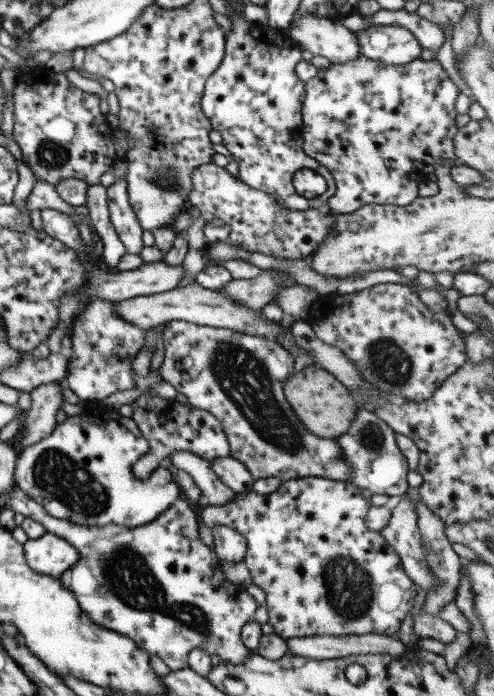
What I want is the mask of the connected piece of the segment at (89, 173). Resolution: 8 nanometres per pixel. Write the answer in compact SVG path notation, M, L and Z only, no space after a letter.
M47 67L32 69L18 74L12 91L14 102L13 139L21 148L22 162L34 172L35 182L48 182L56 187L60 180L74 178L88 183L89 186L100 184L100 176L111 170L119 158L116 155L112 138L114 128L109 124L107 115L100 108L98 94L85 92L74 86L64 72L56 73Z

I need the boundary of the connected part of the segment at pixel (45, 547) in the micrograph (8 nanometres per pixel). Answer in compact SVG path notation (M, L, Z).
M46 532L36 540L28 539L24 544L24 558L28 566L38 574L59 577L78 561L80 554L64 538Z

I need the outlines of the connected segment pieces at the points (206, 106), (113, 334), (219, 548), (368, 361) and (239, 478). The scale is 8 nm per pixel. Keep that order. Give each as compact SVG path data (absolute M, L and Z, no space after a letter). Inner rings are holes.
M233 15L232 29L226 34L225 54L220 66L208 77L201 98L201 109L210 119L213 130L222 136L222 144L230 151L231 160L238 164L238 178L250 188L270 194L282 208L288 210L310 210L320 208L336 192L333 174L316 159L308 156L302 148L304 144L304 122L302 105L306 96L306 86L296 76L296 65L302 61L300 44L283 30L274 30L264 24L252 23L245 16ZM310 169L323 176L327 182L324 194L316 198L304 198L296 194L293 176L298 170Z
M90 300L74 318L69 330L72 340L72 356L69 358L69 370L66 373L67 388L80 401L97 402L111 394L135 388L131 365L140 349L144 346L145 331L122 320L110 300Z
M214 526L211 528L214 536L213 546L219 560L240 562L247 551L246 538L230 526Z
M396 282L376 284L350 294L325 296L312 308L308 320L318 339L340 348L370 385L405 402L428 400L449 376L468 361L465 340L451 315L428 308L408 285Z
M231 457L215 459L209 462L212 464L212 471L234 492L244 494L253 491L256 479L252 477L252 473L242 462Z

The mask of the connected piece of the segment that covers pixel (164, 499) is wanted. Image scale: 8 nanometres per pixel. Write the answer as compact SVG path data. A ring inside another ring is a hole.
M85 410L76 416L68 415L63 423L57 423L50 435L17 454L14 481L32 500L44 505L52 517L65 518L80 526L106 526L114 522L125 527L139 527L156 520L179 495L175 475L166 465L150 473L148 478L136 478L133 466L139 464L148 452L150 443L132 418L122 418L111 412L93 415Z

